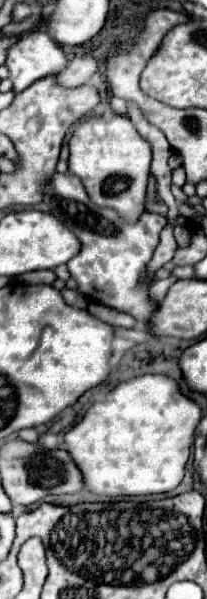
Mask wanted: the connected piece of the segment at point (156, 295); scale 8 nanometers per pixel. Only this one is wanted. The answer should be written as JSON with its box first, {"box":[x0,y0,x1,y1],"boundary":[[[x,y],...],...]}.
{"box":[149,275,177,301],"boundary":[[[171,275],[171,277],[167,277],[167,279],[153,281],[153,285],[151,285],[151,289],[149,289],[149,297],[151,297],[151,299],[161,301],[161,299],[167,295],[167,289],[169,289],[175,281],[177,281],[177,277],[175,277],[175,275]]]}

